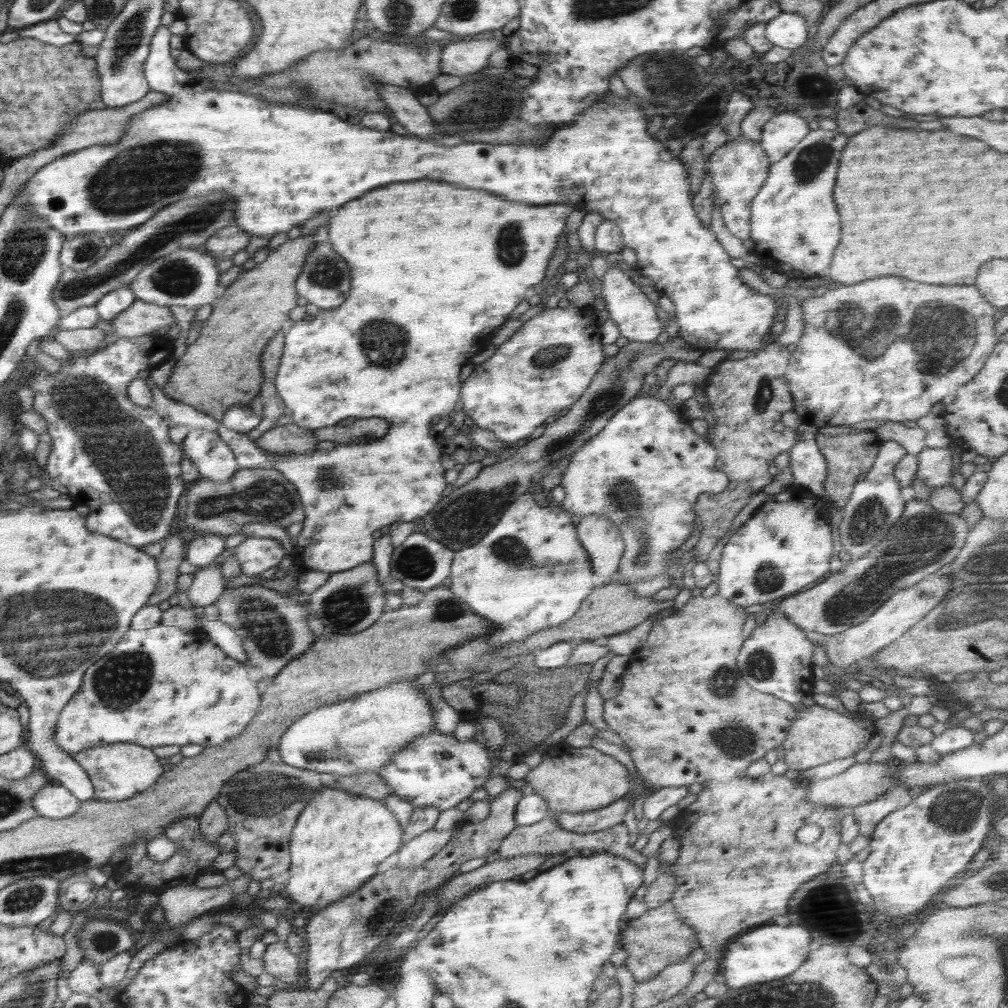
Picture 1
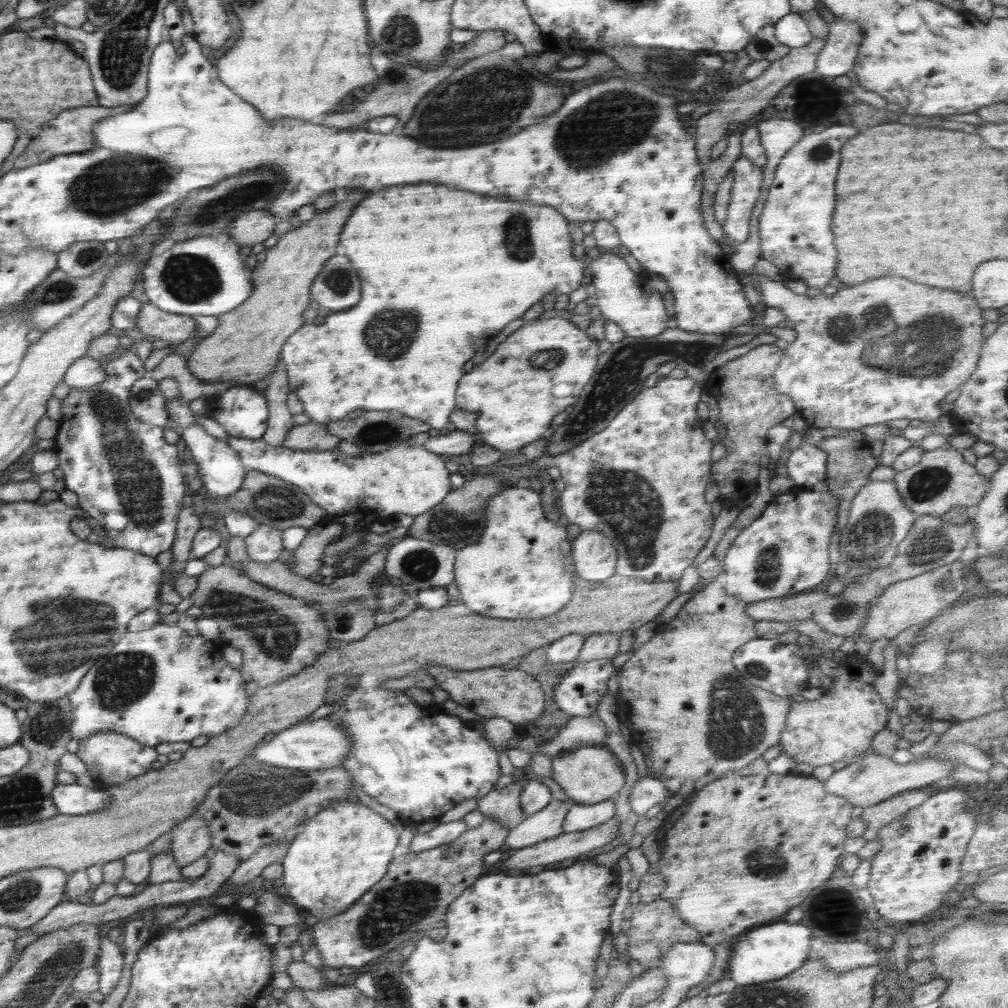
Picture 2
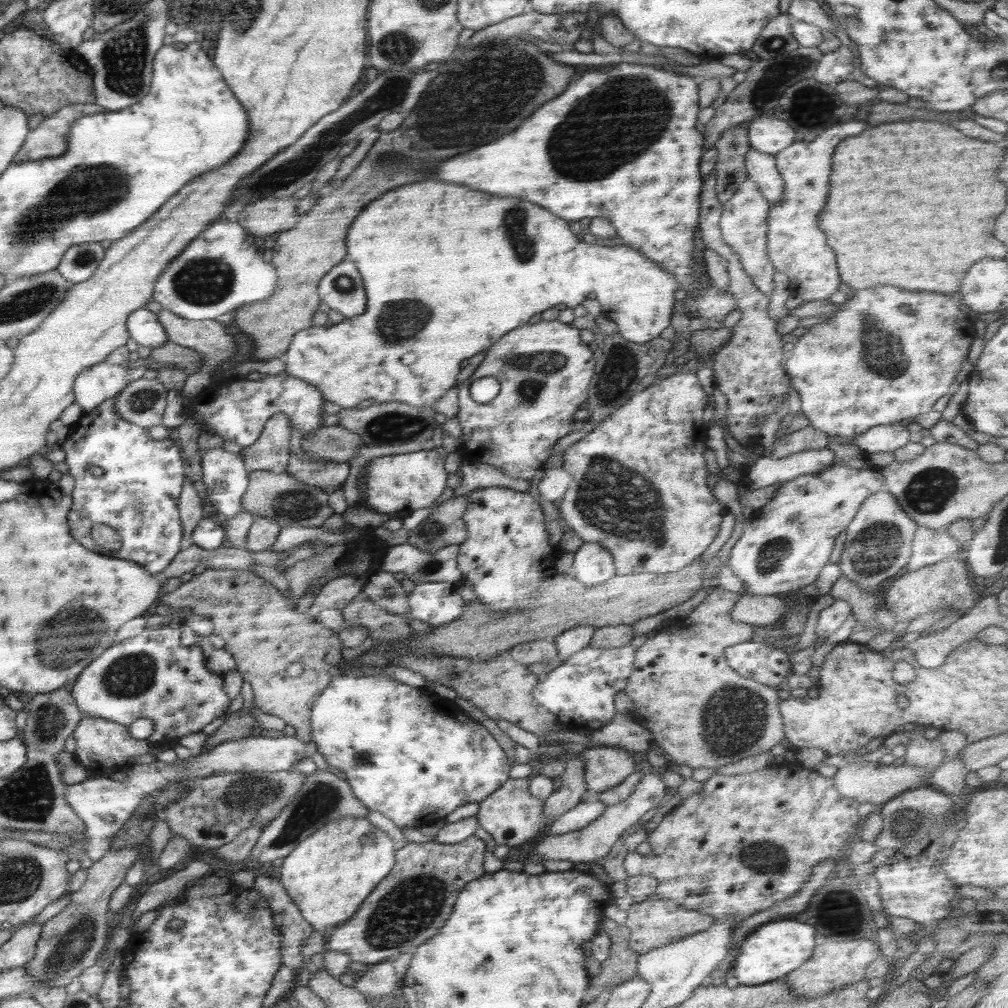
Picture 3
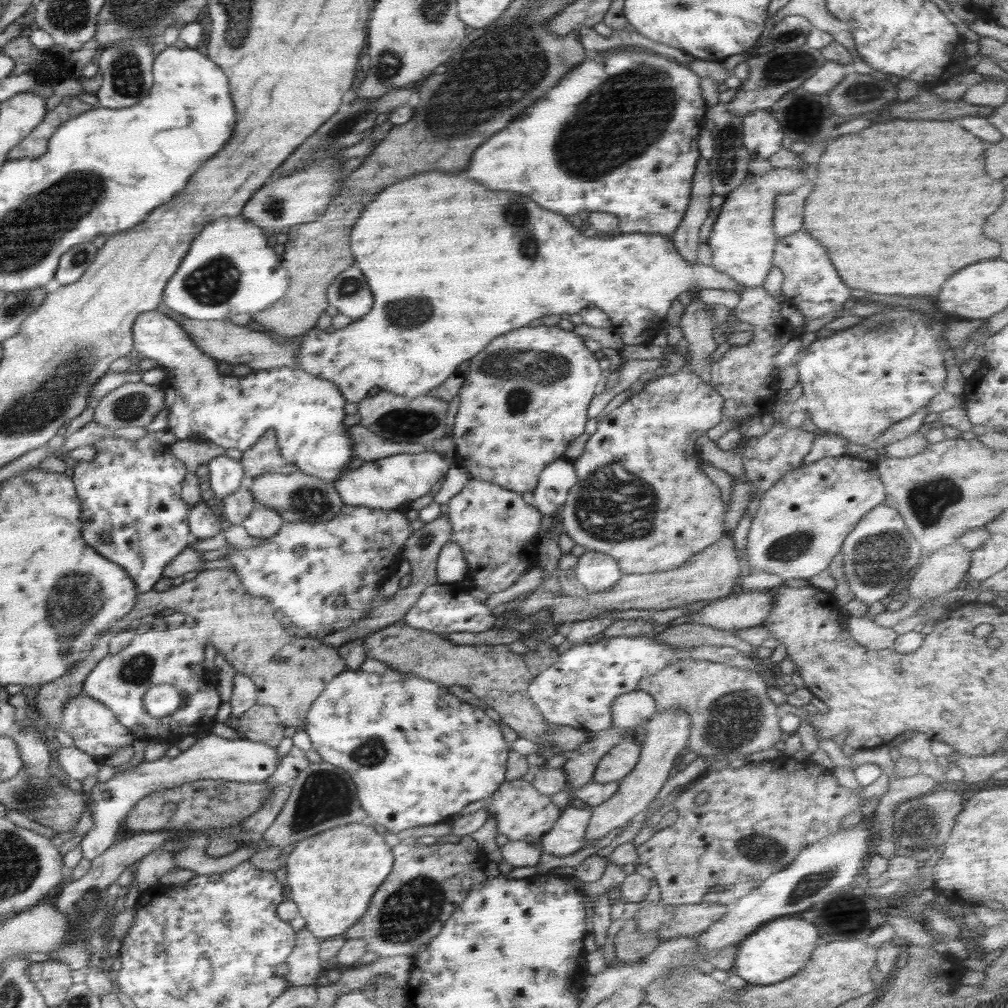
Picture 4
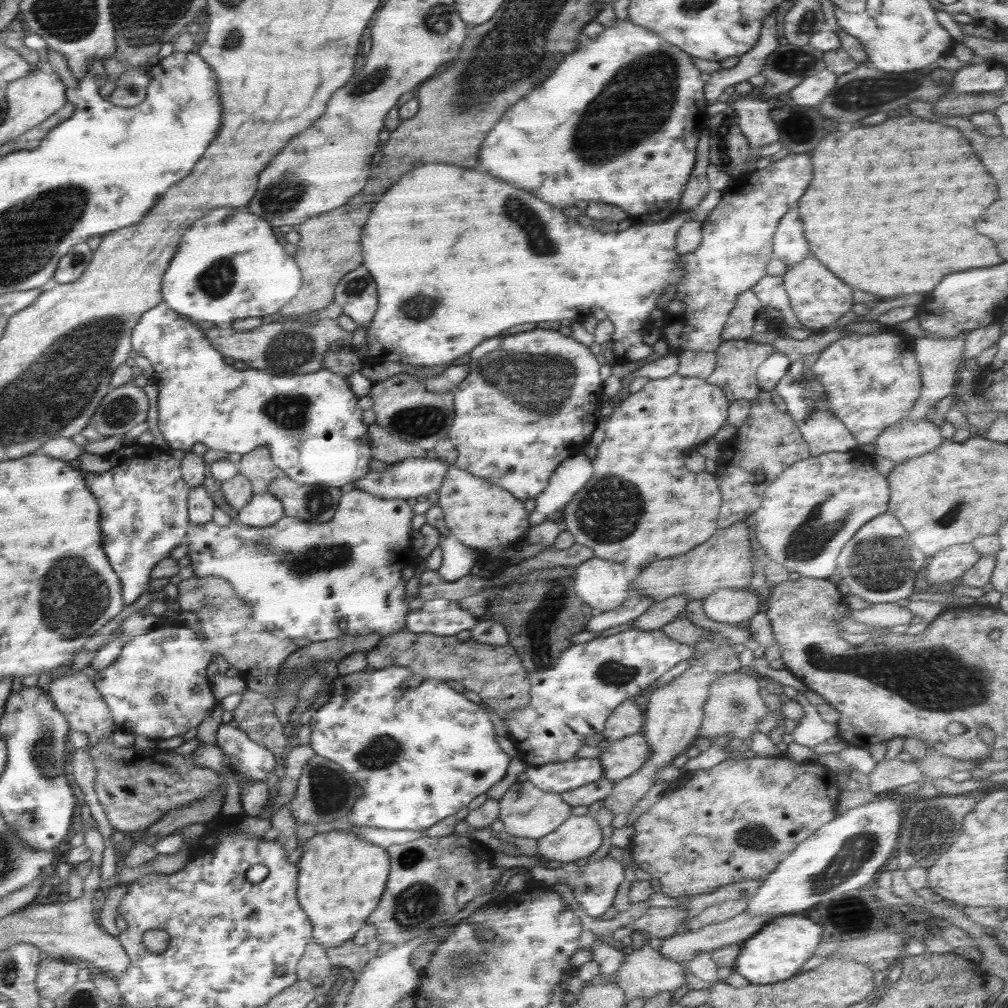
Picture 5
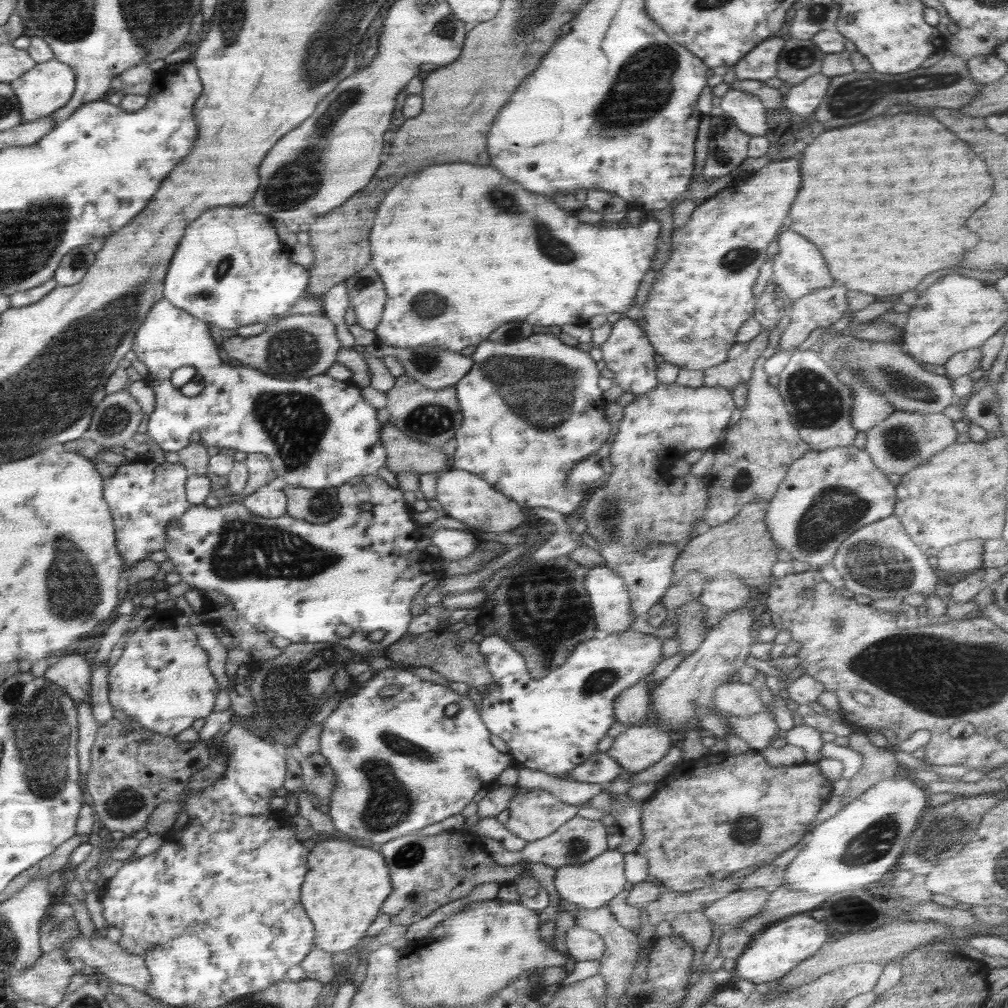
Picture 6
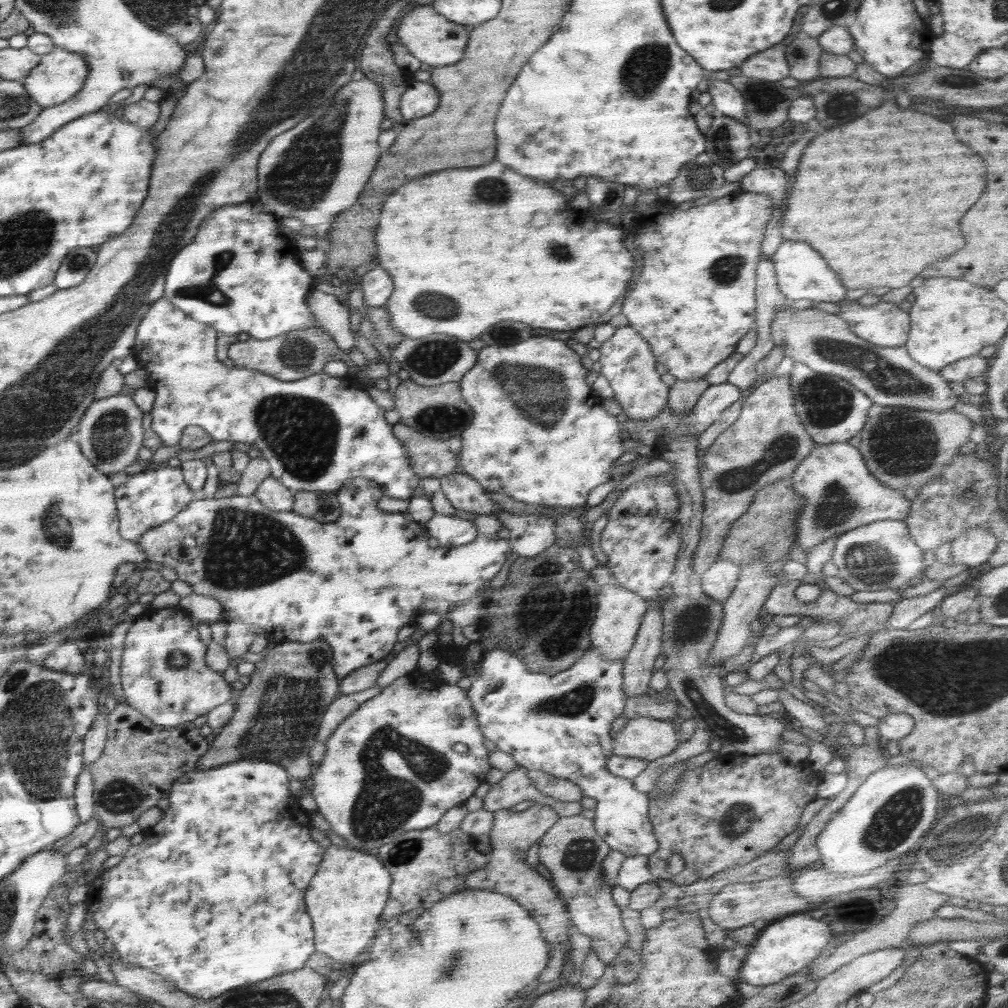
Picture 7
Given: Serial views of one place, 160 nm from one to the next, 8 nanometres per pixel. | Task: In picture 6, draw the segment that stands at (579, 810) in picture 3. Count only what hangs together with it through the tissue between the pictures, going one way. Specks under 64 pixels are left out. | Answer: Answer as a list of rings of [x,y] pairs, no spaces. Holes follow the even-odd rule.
[[[576,815],[574,818],[568,820],[557,828],[550,836],[545,836],[540,840],[526,844],[526,846],[518,852],[512,852],[505,849],[497,840],[486,837],[482,839],[485,851],[496,860],[499,865],[510,866],[514,865],[521,860],[526,862],[540,862],[555,869],[566,865],[576,865],[588,862],[608,850],[607,845],[607,827],[601,821],[589,820]]]

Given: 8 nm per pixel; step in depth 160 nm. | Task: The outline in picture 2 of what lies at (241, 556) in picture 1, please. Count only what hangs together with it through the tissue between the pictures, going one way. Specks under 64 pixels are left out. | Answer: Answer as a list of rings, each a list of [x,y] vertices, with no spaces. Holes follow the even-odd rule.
[[[264,524],[256,527],[246,539],[245,545],[249,560],[252,562],[272,562],[279,558],[283,551],[283,532]]]

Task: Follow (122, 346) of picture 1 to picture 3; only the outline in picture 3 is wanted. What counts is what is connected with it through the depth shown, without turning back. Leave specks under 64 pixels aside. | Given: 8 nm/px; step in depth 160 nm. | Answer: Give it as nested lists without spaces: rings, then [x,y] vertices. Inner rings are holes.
[[[116,396],[104,404],[84,411],[74,424],[69,426],[69,437],[61,448],[65,452],[65,462],[69,473],[74,477],[75,487],[72,491],[74,506],[71,507],[72,532],[76,541],[84,544],[94,552],[104,552],[104,547],[92,539],[93,524],[107,524],[120,534],[121,547],[114,550],[114,556],[142,565],[148,572],[158,575],[162,572],[185,543],[185,531],[179,512],[178,498],[182,498],[182,480],[184,480],[184,464],[180,460],[178,448],[171,438],[153,440],[148,435],[147,428],[132,424],[123,419],[115,408]]]

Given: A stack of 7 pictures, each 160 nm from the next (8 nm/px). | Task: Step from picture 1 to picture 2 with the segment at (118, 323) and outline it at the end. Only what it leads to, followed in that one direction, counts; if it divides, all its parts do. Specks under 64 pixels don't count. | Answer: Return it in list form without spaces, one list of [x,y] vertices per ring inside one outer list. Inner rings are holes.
[[[142,305],[136,328],[143,336],[164,339],[172,344],[179,344],[188,338],[198,338],[197,324],[190,315],[169,313],[160,310],[156,305]]]

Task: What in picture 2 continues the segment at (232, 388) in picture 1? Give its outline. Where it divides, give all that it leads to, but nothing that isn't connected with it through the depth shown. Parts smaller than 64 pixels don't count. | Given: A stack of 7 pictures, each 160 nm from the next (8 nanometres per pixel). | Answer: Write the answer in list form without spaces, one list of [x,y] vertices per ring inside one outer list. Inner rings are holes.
[[[354,190],[348,194],[348,200],[336,203],[332,208],[316,213],[310,221],[301,223],[299,227],[283,234],[278,243],[264,251],[262,257],[255,259],[252,263],[252,283],[254,290],[252,296],[240,308],[234,308],[230,312],[218,315],[218,327],[207,338],[203,339],[195,346],[194,351],[186,361],[188,370],[203,382],[233,382],[238,386],[253,387],[256,382],[269,376],[281,358],[281,348],[294,332],[297,332],[305,325],[302,313],[309,308],[312,301],[310,290],[316,276],[319,276],[322,270],[322,264],[328,261],[328,258],[340,250],[332,250],[338,244],[340,230],[348,216],[352,214],[354,206],[364,198],[366,194],[362,190]]]

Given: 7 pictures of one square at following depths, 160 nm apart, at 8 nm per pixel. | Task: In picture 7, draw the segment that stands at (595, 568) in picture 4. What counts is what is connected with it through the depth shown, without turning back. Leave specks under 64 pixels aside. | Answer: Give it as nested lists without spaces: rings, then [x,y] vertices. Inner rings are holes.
[[[608,584],[599,585],[597,590],[597,614],[593,620],[590,638],[605,659],[613,661],[624,660],[629,648],[634,644],[638,629],[647,611],[647,601],[643,600],[635,592],[620,585]]]

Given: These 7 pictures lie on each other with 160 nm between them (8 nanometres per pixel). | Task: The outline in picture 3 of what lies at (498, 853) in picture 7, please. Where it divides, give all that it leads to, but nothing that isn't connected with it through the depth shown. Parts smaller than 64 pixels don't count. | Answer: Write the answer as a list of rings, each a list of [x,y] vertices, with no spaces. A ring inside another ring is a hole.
[[[528,778],[509,779],[479,803],[480,810],[476,814],[478,823],[498,845],[518,846],[522,842],[536,838],[546,828],[546,817],[544,817],[546,798],[534,796],[529,791],[529,784]]]

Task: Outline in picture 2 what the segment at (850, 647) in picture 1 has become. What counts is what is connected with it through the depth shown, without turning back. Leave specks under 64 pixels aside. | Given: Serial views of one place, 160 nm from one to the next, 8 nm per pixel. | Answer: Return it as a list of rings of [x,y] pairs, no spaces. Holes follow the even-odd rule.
[[[958,559],[920,576],[891,584],[871,606],[868,622],[860,630],[860,636],[872,643],[878,638],[893,639],[910,626],[934,619],[965,592],[968,572],[966,564]]]

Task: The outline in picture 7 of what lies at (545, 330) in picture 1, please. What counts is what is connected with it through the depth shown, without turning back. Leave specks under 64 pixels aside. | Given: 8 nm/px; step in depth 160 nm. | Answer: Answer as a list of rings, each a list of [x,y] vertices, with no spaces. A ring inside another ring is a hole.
[[[536,336],[528,338],[520,344],[510,346],[485,346],[477,351],[476,364],[459,380],[460,395],[472,407],[472,422],[462,431],[461,451],[458,454],[458,471],[474,477],[487,492],[504,494],[526,504],[556,506],[556,508],[578,508],[587,506],[586,497],[592,488],[606,484],[611,478],[612,466],[617,458],[628,450],[622,445],[618,421],[616,416],[608,414],[601,406],[602,399],[598,398],[586,383],[589,371],[580,363],[581,356],[572,350],[562,340],[554,340],[550,336]]]

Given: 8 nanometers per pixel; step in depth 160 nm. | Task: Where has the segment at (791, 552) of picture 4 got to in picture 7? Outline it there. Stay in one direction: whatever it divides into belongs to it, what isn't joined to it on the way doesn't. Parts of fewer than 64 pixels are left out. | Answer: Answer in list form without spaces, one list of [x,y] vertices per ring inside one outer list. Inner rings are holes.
[[[834,442],[832,444],[822,444],[812,449],[802,462],[791,474],[793,488],[795,492],[803,498],[803,507],[799,510],[796,525],[796,542],[807,551],[832,538],[860,526],[866,526],[879,520],[901,520],[909,513],[911,501],[906,499],[898,490],[886,487],[878,479],[869,473],[865,460],[858,447],[846,442]]]

